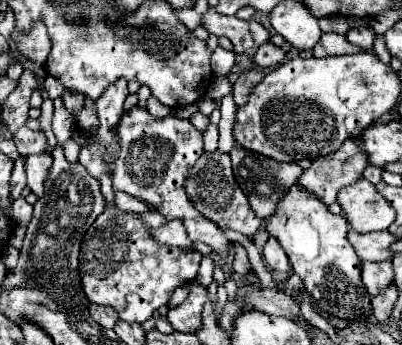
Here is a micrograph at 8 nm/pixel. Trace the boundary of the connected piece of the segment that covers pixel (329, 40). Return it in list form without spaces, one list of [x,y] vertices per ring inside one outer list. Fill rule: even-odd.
[[[324,34],[320,42],[314,46],[312,54],[316,58],[326,58],[326,56],[340,56],[340,54],[358,54],[358,52],[368,52],[374,54],[372,48],[358,48],[350,44],[344,36],[340,34]]]

